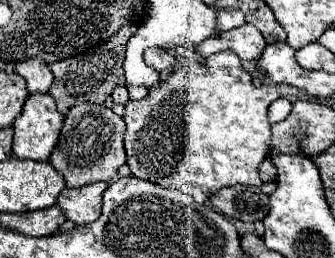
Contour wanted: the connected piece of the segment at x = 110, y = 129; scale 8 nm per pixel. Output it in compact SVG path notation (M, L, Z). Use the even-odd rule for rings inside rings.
M83 102L73 106L69 116L65 118L59 144L51 154L49 162L63 176L65 184L71 188L95 184L95 182L113 182L117 180L119 166L125 164L125 148L123 148L125 122L111 108L103 104Z

